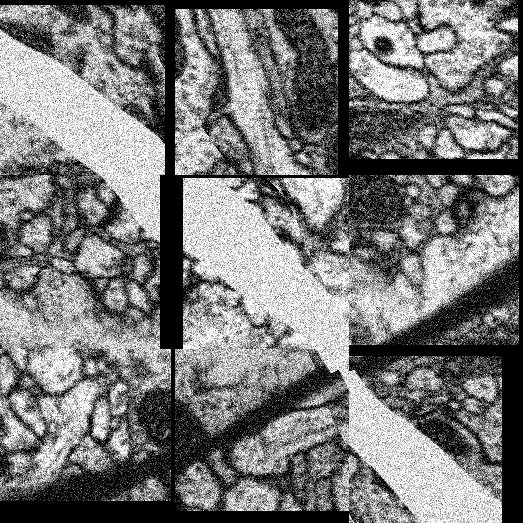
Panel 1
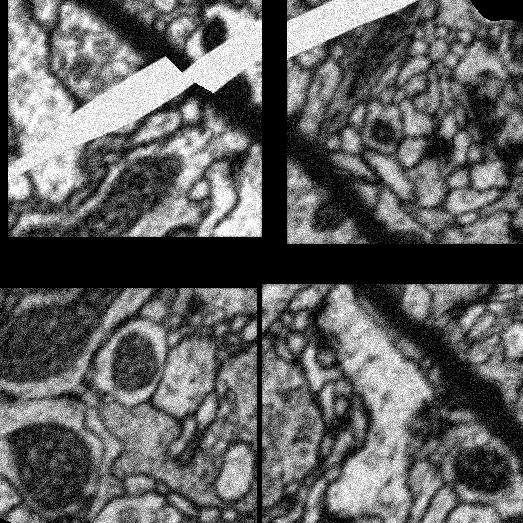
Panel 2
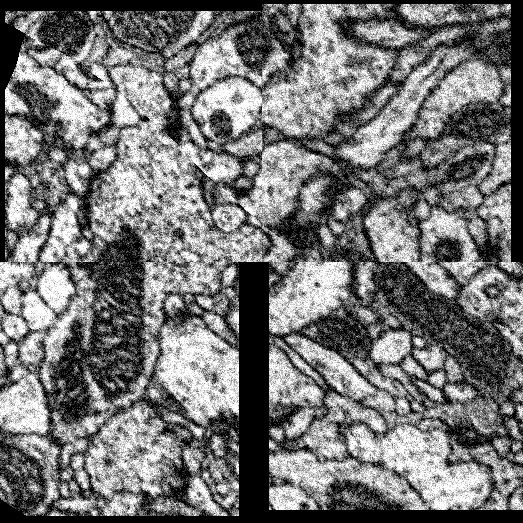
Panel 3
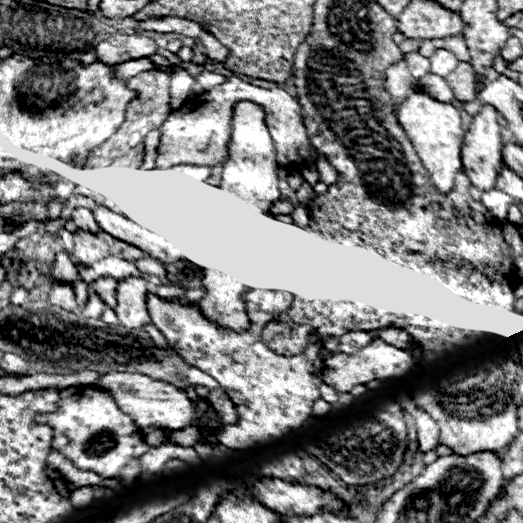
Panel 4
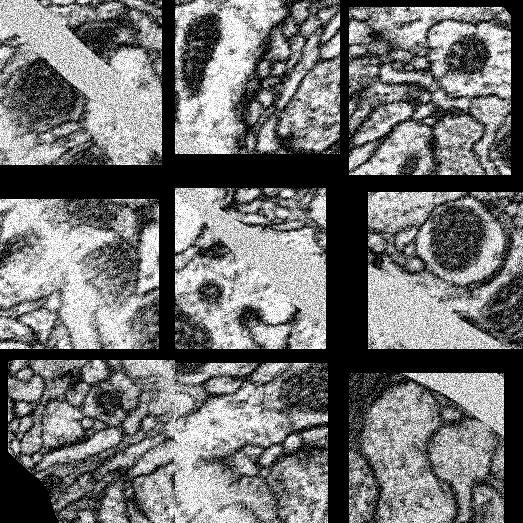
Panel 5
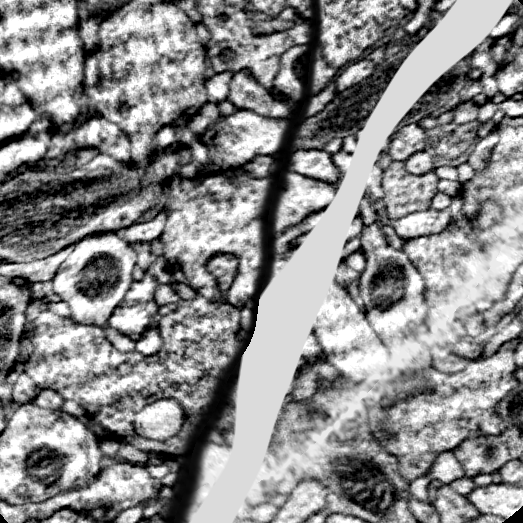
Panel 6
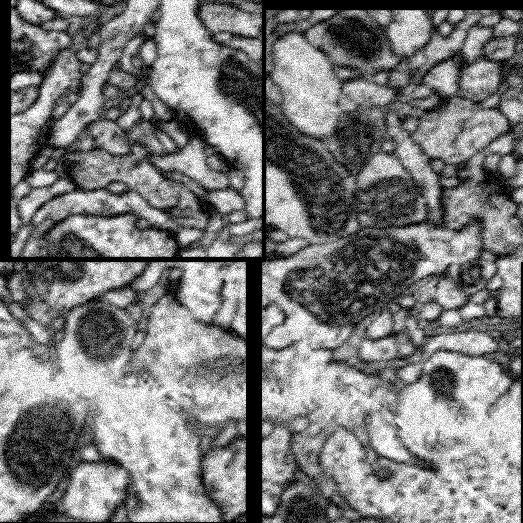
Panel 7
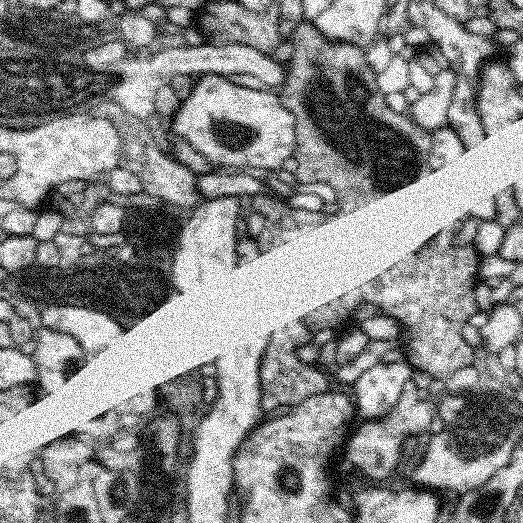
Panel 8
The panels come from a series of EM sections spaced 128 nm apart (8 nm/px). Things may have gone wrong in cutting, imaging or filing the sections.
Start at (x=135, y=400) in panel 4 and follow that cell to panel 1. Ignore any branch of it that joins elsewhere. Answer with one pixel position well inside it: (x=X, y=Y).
(x=382, y=80)

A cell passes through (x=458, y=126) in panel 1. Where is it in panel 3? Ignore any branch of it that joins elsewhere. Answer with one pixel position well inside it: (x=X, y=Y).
(x=462, y=391)

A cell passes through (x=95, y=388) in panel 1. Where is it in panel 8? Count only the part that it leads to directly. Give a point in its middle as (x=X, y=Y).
(x=521, y=244)

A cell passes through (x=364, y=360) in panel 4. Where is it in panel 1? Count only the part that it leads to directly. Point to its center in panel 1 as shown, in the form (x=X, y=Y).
(x=142, y=265)

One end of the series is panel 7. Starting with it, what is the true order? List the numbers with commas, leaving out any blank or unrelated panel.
7, 5, 2, 6, 4, 3, 8, 1

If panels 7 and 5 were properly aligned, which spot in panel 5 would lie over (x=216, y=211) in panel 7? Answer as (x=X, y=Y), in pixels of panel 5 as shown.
(x=287, y=131)

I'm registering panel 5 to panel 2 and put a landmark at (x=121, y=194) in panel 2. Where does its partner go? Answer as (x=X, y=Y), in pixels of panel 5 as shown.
(x=365, y=390)

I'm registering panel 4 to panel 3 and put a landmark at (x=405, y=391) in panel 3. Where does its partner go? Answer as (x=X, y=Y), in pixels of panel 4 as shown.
(x=93, y=253)

